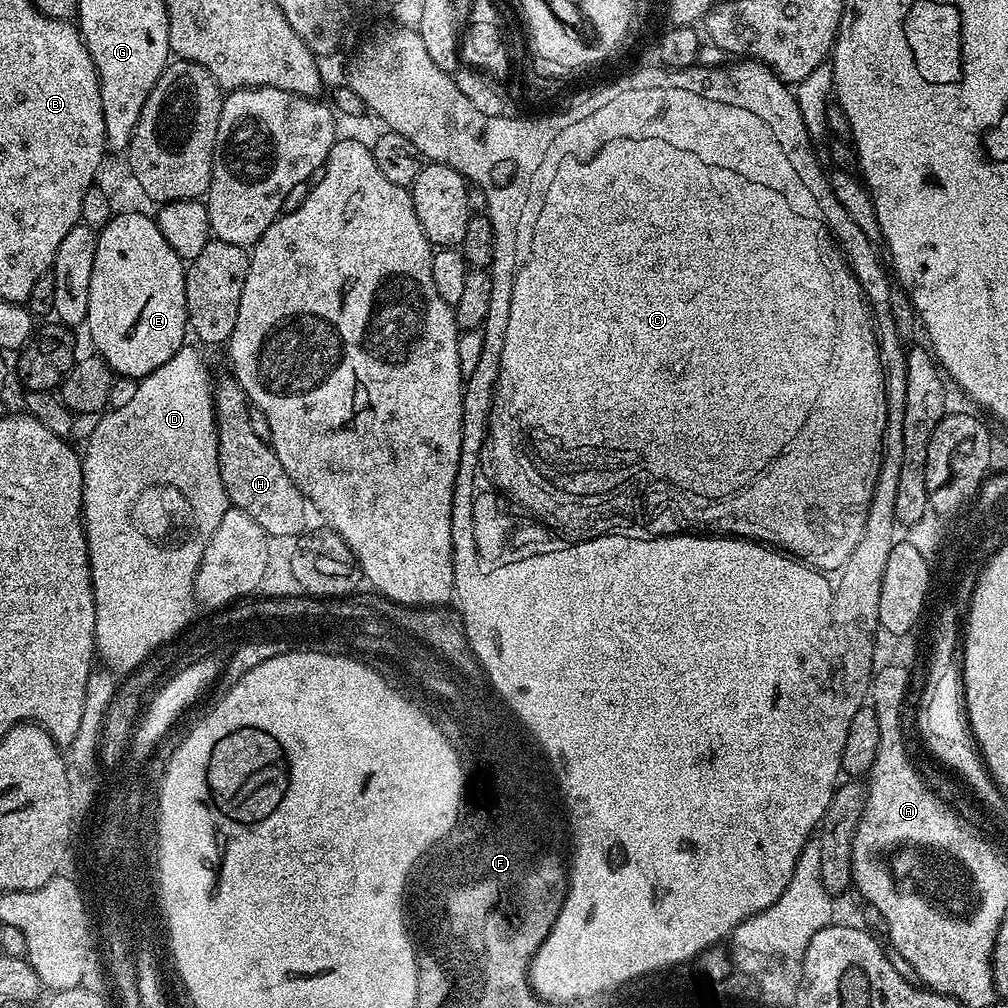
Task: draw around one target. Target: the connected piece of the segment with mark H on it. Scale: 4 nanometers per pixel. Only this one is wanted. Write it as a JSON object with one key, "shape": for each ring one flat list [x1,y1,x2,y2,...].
{"shape":[[235,378,217,379,214,399,220,446,219,464,229,503,249,514,266,534,274,537,290,536,293,539,299,537,306,530,307,500,286,474,269,441,254,428,248,395]]}

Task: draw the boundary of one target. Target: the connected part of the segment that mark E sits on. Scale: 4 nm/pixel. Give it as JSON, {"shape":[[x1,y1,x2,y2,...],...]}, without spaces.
{"shape":[[124,212,113,215,112,221,102,229,99,229,96,237,96,249,94,250,94,270,90,274,90,306,88,307,88,318,86,321,86,329,92,335,92,344,99,357,105,361,120,378,143,378,149,376,154,370,158,370,158,366,162,366,162,362,166,362,180,348,185,347,186,340,184,335,189,335,188,326,188,307,186,306,186,264,181,260,170,246,170,242,166,242,166,238,162,238,162,230,158,230,155,219,151,215,143,216,140,212]]}

